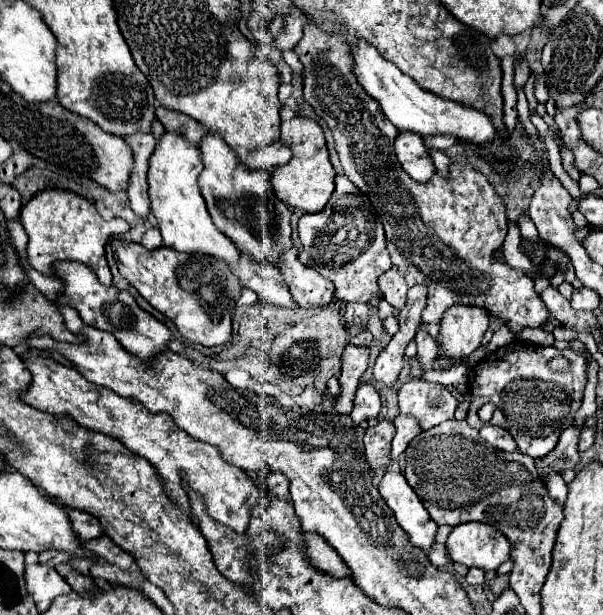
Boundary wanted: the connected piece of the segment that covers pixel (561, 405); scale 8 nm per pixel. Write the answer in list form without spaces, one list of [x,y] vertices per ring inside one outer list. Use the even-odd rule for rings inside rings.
[[[516,340],[488,354],[476,368],[470,370],[468,380],[472,406],[466,422],[480,430],[482,420],[478,418],[478,408],[486,402],[492,402],[496,410],[490,424],[506,428],[514,436],[520,452],[532,458],[544,458],[556,448],[560,432],[572,426],[572,420],[582,406],[586,386],[586,360],[570,348],[558,350],[554,346],[536,346]],[[554,356],[566,356],[572,362],[572,368],[568,372],[550,372],[548,360]]]

